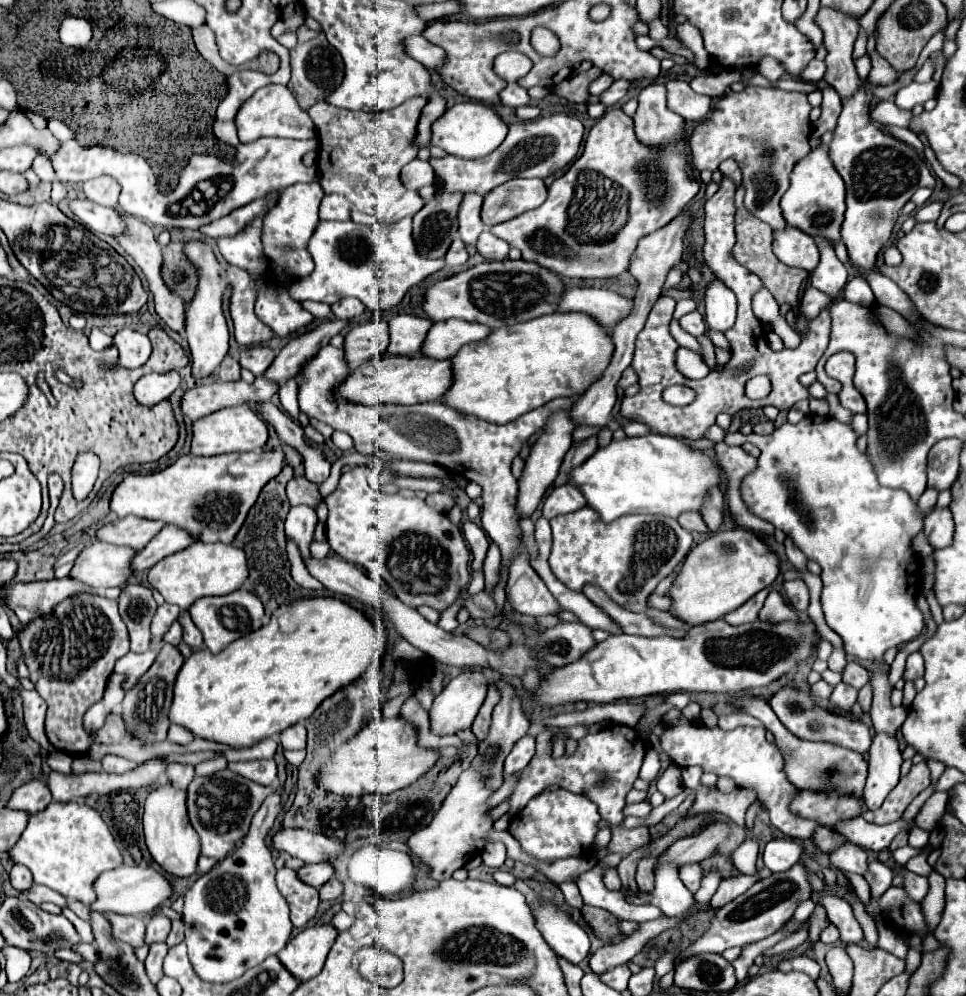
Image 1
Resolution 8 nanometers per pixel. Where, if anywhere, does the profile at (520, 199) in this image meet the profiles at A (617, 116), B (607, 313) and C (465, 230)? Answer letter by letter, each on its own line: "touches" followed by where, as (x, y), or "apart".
A: touches (523, 212)
B: apart
C: touches (480, 213)

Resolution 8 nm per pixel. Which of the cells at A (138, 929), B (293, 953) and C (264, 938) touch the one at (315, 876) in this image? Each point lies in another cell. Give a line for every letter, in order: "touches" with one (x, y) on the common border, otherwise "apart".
A: apart
B: apart
C: apart

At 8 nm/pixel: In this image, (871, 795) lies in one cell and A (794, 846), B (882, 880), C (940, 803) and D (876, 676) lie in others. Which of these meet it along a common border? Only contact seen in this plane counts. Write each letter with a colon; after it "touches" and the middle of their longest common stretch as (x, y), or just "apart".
A: apart
B: apart
C: apart
D: touches (886, 732)

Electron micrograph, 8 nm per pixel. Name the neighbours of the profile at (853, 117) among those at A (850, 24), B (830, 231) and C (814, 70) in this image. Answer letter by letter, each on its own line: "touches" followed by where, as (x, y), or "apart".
A: touches (855, 92)
B: touches (844, 188)
C: apart

